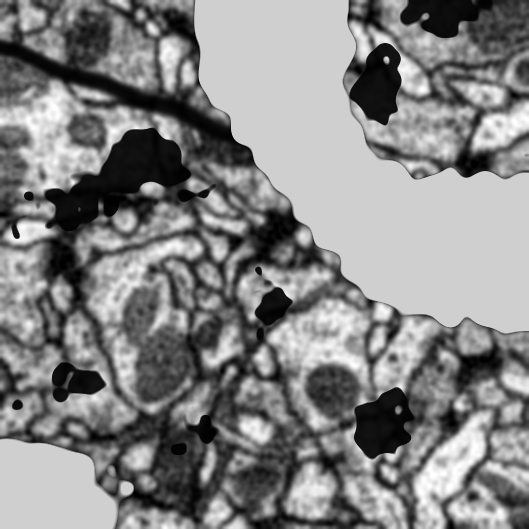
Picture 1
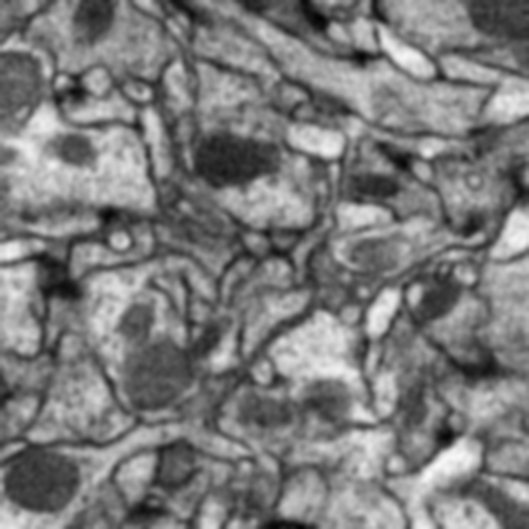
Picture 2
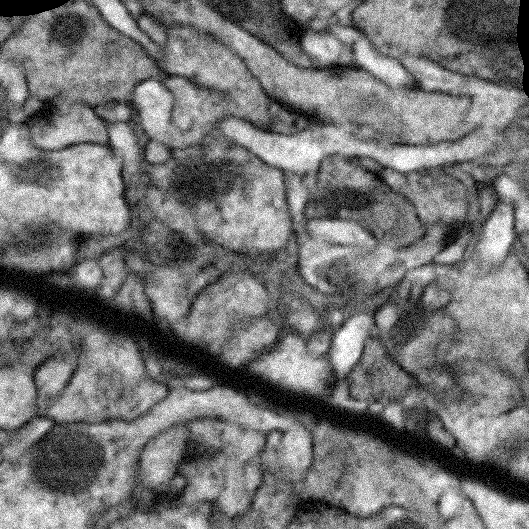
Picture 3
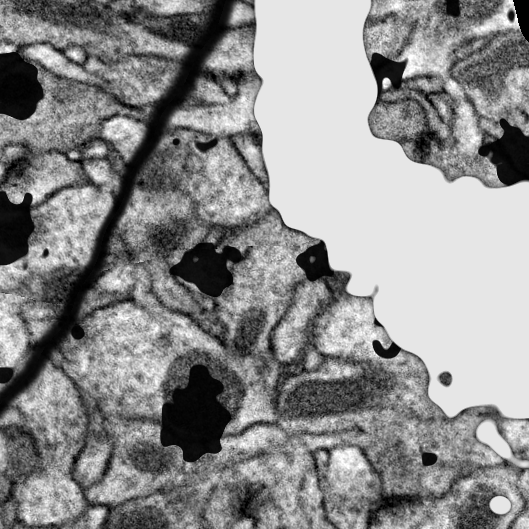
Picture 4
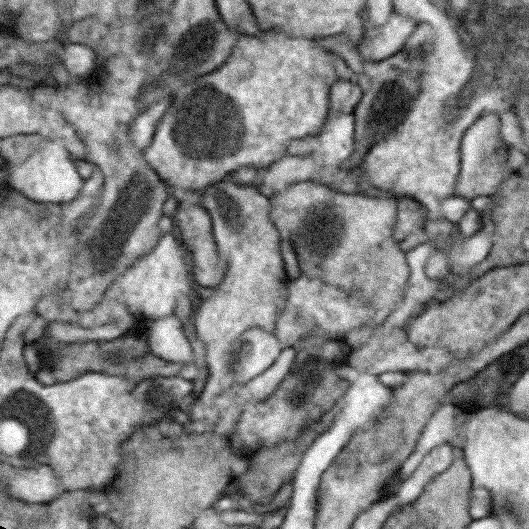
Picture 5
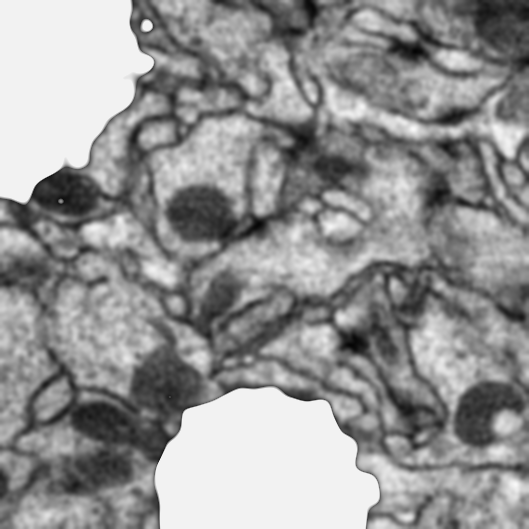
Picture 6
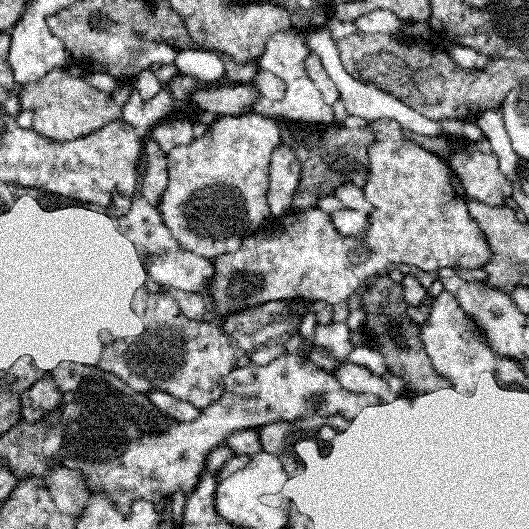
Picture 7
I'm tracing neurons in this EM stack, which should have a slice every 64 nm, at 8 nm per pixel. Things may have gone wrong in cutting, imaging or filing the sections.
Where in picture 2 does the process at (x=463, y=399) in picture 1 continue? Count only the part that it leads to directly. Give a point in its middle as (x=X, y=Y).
(x=456, y=423)

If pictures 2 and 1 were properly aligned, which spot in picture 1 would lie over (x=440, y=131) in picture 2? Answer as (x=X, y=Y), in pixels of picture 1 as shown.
(x=432, y=155)

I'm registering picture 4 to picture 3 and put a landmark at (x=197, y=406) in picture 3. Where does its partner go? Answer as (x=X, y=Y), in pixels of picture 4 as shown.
(x=237, y=450)

